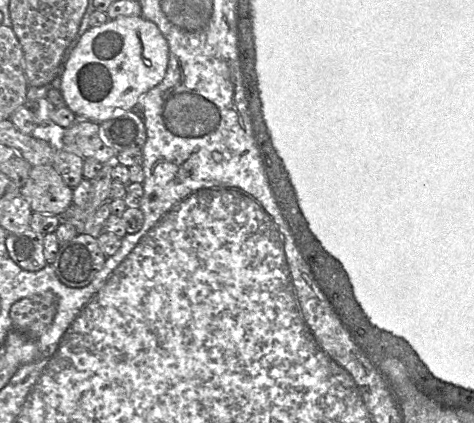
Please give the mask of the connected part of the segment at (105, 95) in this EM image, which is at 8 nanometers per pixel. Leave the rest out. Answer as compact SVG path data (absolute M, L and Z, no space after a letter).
M121 16L109 19L103 25L90 27L80 37L65 64L60 92L64 97L66 107L78 119L102 123L115 114L134 109L142 96L163 80L168 60L168 42L155 23L142 16Z

